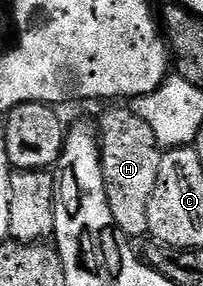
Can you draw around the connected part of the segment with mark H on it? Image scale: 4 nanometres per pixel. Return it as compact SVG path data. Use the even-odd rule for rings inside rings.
M135 108L108 109L98 120L98 136L100 138L100 166L106 183L106 199L110 203L110 215L114 215L114 223L129 239L137 239L148 233L147 207L158 180L158 167L162 146L154 139L154 131L136 114Z

